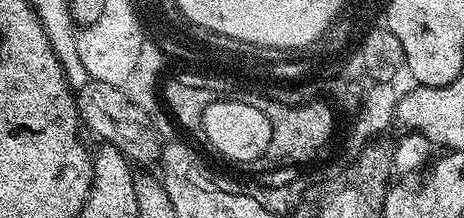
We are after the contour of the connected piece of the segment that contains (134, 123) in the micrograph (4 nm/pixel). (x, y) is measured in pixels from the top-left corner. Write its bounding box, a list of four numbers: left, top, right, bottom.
[75,79,162,165]

